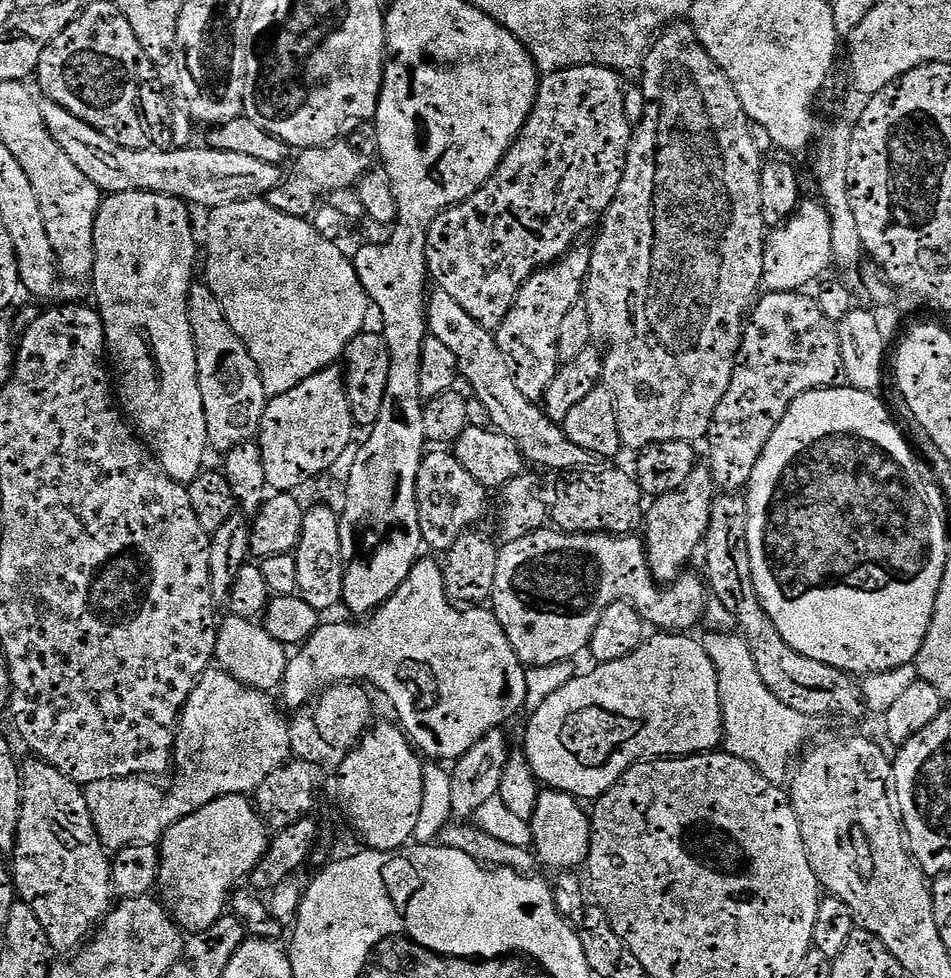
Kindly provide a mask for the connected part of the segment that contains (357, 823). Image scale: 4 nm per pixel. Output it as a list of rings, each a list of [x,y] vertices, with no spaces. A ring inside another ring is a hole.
[[[377,723],[340,764],[340,800],[355,835],[369,849],[396,852],[413,839],[424,812],[424,768],[413,741],[395,723]]]

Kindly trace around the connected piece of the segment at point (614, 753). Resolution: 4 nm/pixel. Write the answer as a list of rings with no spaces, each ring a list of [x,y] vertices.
[[[665,631],[663,634],[654,634],[658,636],[649,635],[645,639],[644,643],[641,645],[636,652],[632,652],[629,656],[618,658],[617,661],[603,661],[600,662],[597,666],[597,669],[594,670],[592,674],[589,674],[585,677],[574,677],[572,681],[567,682],[561,689],[558,689],[554,694],[550,694],[549,697],[546,697],[543,701],[539,703],[540,709],[532,716],[532,721],[528,724],[528,749],[526,749],[526,755],[529,762],[532,764],[532,768],[535,772],[536,779],[541,785],[547,786],[549,789],[556,789],[562,792],[568,792],[570,795],[579,798],[581,801],[592,802],[599,801],[601,796],[605,796],[609,790],[622,779],[629,770],[631,770],[634,765],[639,764],[645,760],[654,760],[657,758],[675,758],[678,756],[695,756],[698,752],[710,752],[721,747],[722,741],[725,739],[725,722],[724,722],[724,707],[720,702],[720,696],[722,693],[722,679],[716,673],[716,668],[714,662],[710,660],[710,655],[703,649],[701,641],[692,634],[677,634],[675,631]]]

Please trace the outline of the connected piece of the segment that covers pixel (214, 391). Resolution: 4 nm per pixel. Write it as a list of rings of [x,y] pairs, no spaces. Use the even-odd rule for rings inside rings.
[[[236,346],[237,360],[219,361],[212,388],[207,387],[203,394],[208,431],[213,438],[215,449],[217,446],[221,452],[227,452],[243,443],[255,441],[260,435],[261,422],[268,408],[270,394],[265,390],[261,368],[248,348],[244,347],[244,354],[248,356],[248,362],[240,360],[238,346]]]

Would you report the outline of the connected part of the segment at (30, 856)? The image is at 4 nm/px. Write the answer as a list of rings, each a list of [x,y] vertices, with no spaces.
[[[31,759],[24,760],[22,764],[21,817],[18,818],[14,851],[16,861],[11,861],[10,869],[17,897],[28,904],[34,914],[38,914],[38,922],[42,922],[42,930],[46,930],[53,951],[60,955],[74,951],[91,934],[92,927],[107,914],[114,897],[112,866],[92,821],[84,788],[45,760]]]

